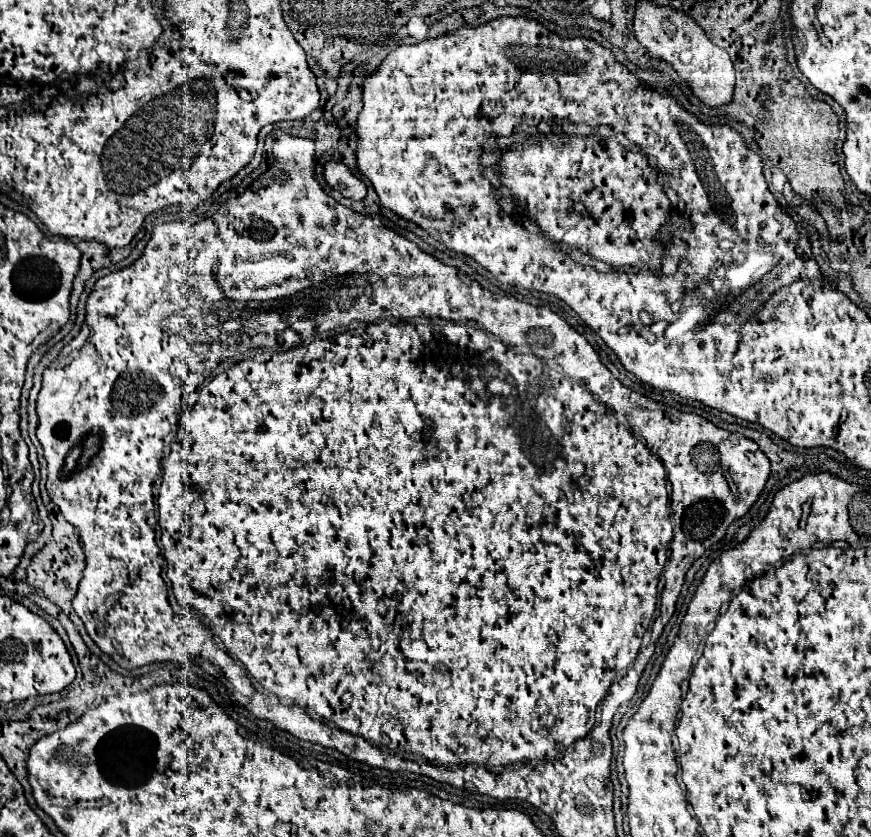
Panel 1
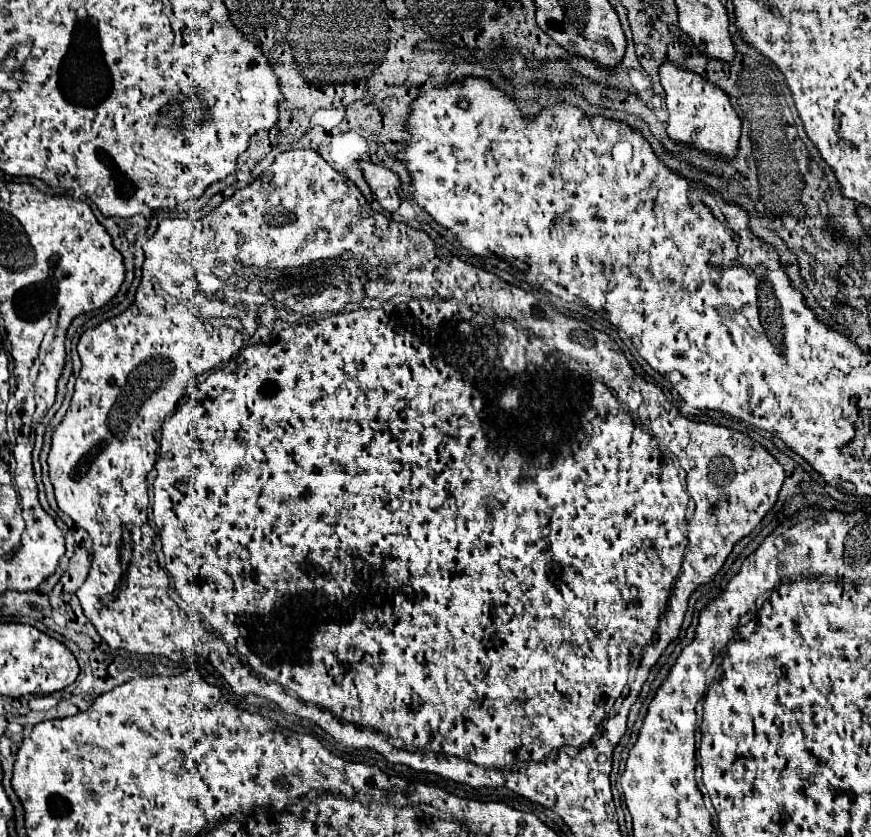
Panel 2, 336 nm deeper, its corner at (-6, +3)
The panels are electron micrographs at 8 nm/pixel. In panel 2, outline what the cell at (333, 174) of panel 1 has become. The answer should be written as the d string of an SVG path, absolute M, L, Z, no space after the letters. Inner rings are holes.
M360 161L360 169L362 169L366 183L372 189L372 195L382 205L382 209L386 209L390 213L396 211L398 205L400 205L398 175L392 173L390 169L386 169L386 167L382 167L382 165L374 165L374 163L368 163L368 161Z

